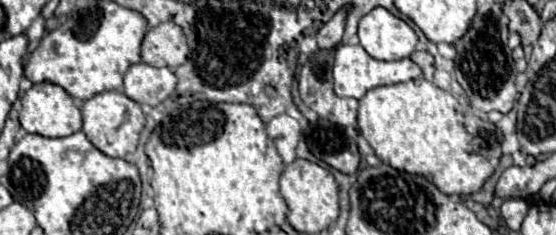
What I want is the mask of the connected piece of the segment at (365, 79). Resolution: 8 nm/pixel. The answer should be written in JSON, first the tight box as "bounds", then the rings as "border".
{"bounds":[333,45,421,99],"border":[[[339,45],[335,49],[335,65],[333,65],[333,81],[335,81],[335,93],[339,97],[353,97],[361,99],[369,89],[381,87],[381,85],[395,85],[403,81],[411,81],[421,77],[421,69],[411,59],[401,61],[377,61],[367,55],[367,51],[361,45]]]}

